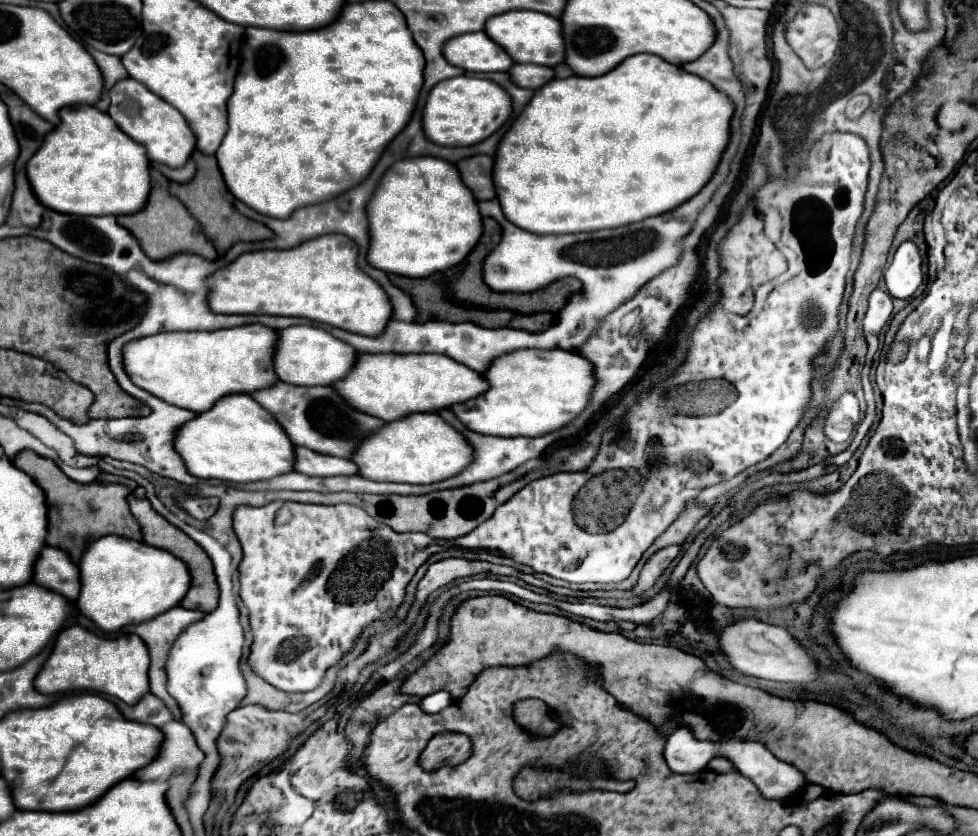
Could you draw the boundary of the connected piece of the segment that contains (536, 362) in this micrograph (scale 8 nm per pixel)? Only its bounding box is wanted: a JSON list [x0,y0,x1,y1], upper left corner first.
[452,350,594,436]

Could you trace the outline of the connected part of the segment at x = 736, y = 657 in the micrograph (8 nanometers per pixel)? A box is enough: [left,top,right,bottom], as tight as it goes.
[718,618,818,686]

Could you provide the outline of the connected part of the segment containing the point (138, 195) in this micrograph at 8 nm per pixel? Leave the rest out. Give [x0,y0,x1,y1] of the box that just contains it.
[26,106,150,214]

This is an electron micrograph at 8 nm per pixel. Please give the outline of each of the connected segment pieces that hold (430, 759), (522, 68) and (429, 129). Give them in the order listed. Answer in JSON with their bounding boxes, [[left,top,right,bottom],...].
[[420,732,472,772],[508,64,554,90],[422,76,512,146]]

